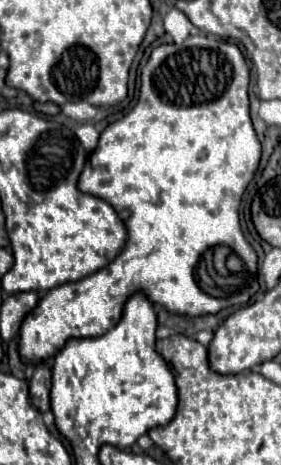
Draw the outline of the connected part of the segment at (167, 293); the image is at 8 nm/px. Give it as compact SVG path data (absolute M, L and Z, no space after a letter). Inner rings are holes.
M191 35L181 45L163 43L153 49L147 65L141 69L139 103L105 127L77 183L79 191L107 201L117 211L129 233L127 243L107 267L79 281L49 289L39 299L39 305L19 327L19 355L23 363L37 365L47 361L71 337L99 337L107 333L119 323L123 303L135 291L145 293L171 313L191 317L243 305L257 293L257 255L239 227L241 195L261 159L261 143L249 117L247 87L249 69L245 57L231 41ZM221 249L233 251L243 271L229 271L225 259L217 259Z

